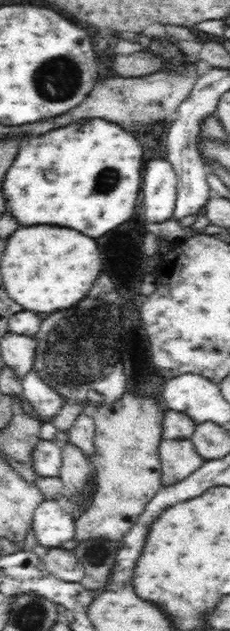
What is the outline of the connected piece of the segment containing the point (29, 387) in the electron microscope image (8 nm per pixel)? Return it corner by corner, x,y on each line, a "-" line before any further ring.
33,369
26,373
22,384
23,395
28,400
28,404
36,410
38,418
42,418
42,422
52,422
59,409
66,404
65,399
57,391
50,389

